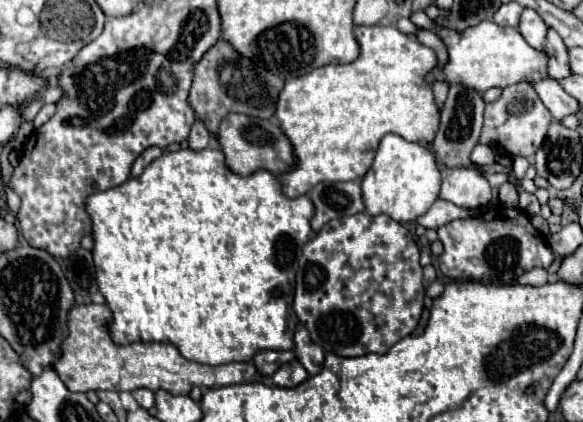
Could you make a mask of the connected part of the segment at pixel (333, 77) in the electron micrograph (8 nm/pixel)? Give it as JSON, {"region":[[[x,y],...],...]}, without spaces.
{"region":[[[374,25],[356,27],[356,41],[360,45],[360,55],[348,65],[324,65],[312,73],[294,77],[286,81],[280,91],[274,117],[278,119],[282,133],[290,139],[294,149],[294,167],[280,175],[282,193],[286,197],[306,195],[316,183],[322,181],[354,181],[362,179],[370,169],[374,151],[386,133],[396,133],[406,141],[430,143],[438,131],[440,111],[434,105],[432,87],[424,81],[424,75],[434,69],[436,53],[422,45],[416,35],[400,33],[394,25]]]}

